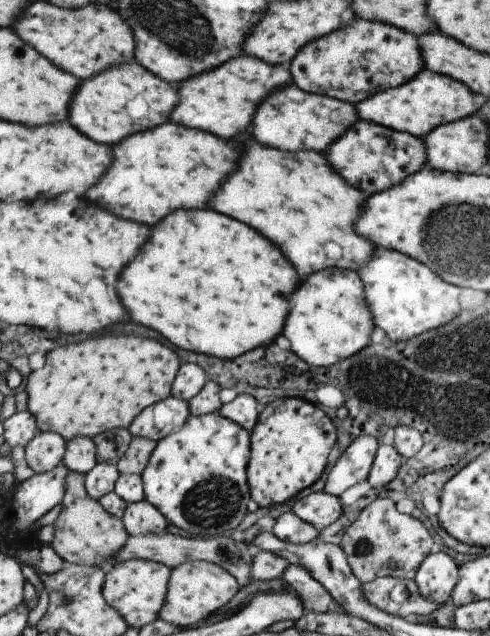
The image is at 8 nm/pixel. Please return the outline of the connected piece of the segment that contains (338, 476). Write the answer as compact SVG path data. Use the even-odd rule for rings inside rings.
M368 435L355 438L331 468L327 468L322 492L338 498L349 487L365 481L377 450L377 439Z

